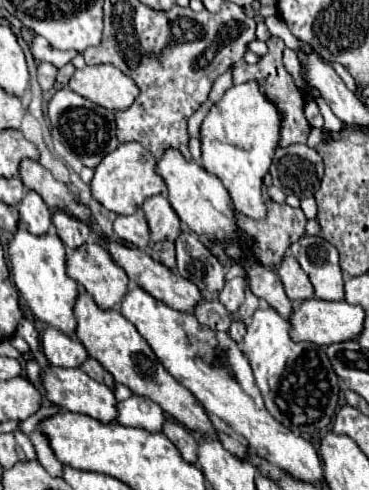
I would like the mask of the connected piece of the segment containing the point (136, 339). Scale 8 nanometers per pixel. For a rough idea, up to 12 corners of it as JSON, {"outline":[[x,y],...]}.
{"outline":[[80,287],[76,335],[134,395],[190,431],[218,435],[262,467],[240,439],[214,427],[202,403],[166,371],[120,311]]}

